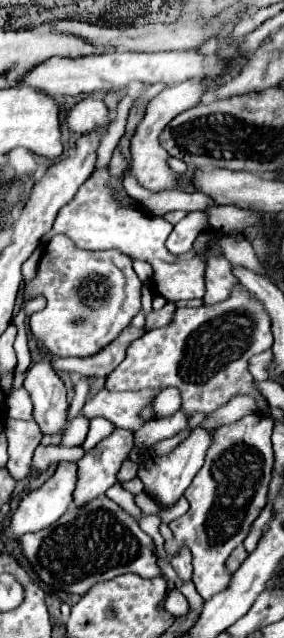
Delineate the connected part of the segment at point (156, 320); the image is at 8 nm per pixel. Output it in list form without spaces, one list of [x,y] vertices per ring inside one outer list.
[[[167,303],[163,309],[159,309],[159,311],[151,311],[147,317],[145,317],[145,329],[153,329],[153,327],[163,327],[163,325],[167,325],[169,321],[171,321],[171,317],[173,317],[173,313],[175,313],[175,305],[173,303]]]

